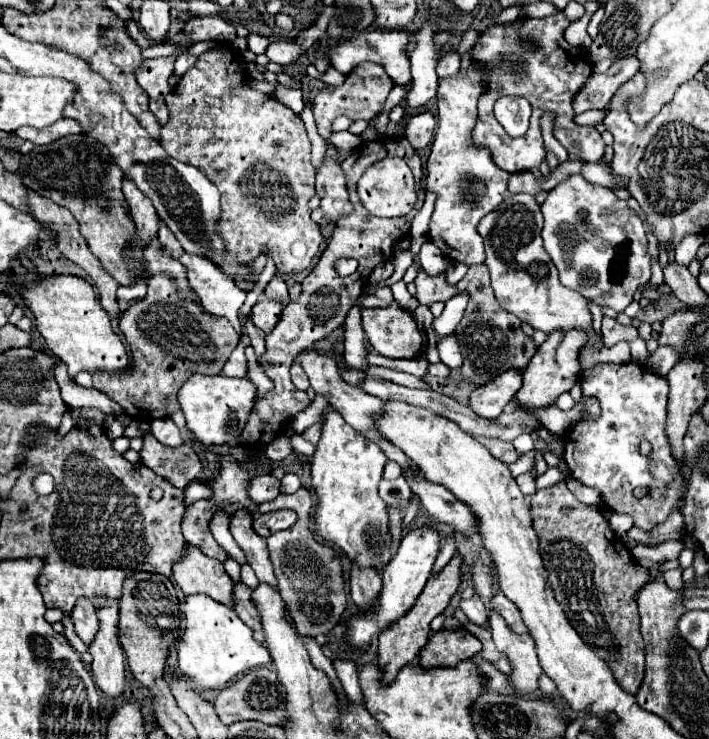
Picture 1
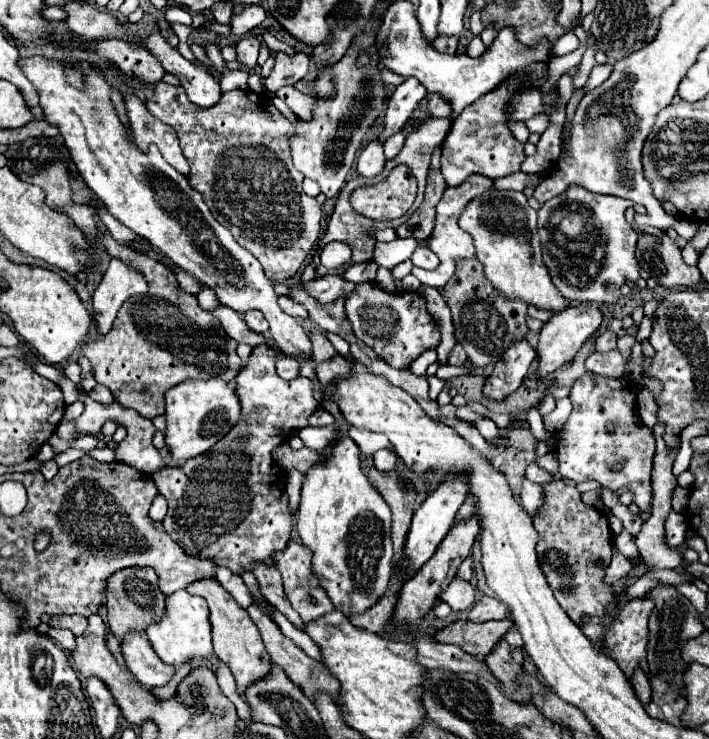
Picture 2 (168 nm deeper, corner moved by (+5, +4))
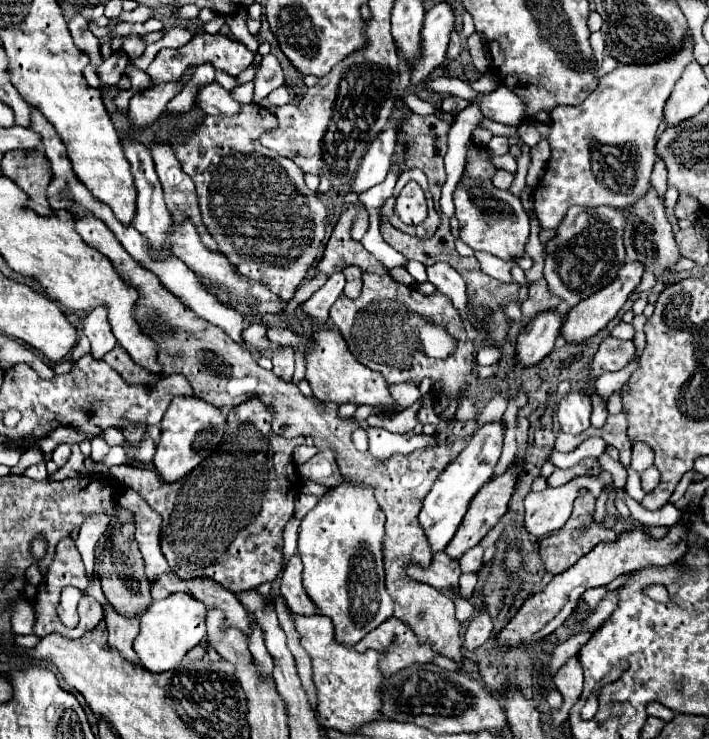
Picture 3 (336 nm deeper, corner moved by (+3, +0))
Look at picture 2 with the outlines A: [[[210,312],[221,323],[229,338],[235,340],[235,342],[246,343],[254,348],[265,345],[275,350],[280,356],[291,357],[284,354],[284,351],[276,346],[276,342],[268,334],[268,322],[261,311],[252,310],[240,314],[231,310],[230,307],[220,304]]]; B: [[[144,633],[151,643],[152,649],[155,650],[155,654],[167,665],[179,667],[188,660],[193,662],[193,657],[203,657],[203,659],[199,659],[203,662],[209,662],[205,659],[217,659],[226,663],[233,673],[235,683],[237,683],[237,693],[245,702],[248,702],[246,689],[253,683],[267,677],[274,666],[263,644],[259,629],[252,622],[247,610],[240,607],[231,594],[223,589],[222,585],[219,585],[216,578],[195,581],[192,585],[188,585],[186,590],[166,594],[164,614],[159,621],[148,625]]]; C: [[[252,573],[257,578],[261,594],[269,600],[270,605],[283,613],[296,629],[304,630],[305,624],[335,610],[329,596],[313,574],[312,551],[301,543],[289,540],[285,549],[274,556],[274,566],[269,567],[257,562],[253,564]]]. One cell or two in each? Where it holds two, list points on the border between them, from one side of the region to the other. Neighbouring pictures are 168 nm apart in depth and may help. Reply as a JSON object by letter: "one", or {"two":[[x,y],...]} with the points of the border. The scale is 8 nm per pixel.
{"A":{"two":[[242,314],[242,319],[253,331],[267,334]]},"B":{"two":[[185,590],[201,596],[207,603],[212,651],[215,658]]},"C":{"two":[[273,566],[278,570],[287,600],[304,624]]}}

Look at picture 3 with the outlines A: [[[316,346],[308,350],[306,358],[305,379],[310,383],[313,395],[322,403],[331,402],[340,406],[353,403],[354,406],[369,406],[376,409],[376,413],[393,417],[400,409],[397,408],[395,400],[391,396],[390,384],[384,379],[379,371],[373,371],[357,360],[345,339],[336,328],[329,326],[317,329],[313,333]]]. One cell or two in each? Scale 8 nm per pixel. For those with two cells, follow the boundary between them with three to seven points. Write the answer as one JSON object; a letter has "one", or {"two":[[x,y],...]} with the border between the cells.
{"A":"one"}

